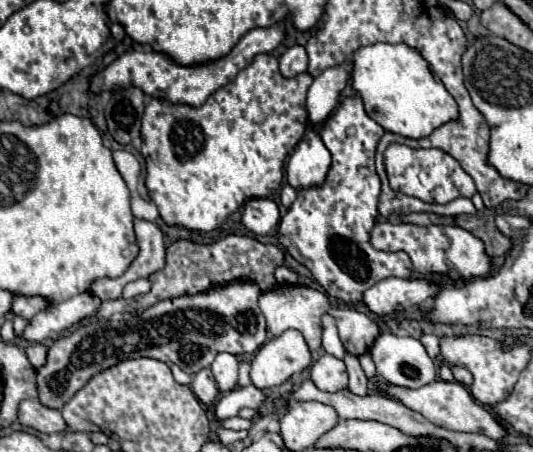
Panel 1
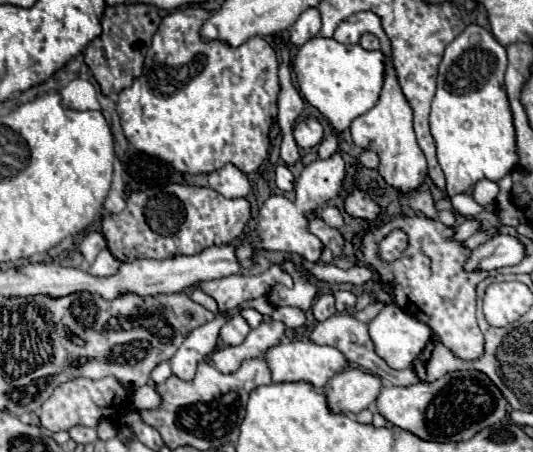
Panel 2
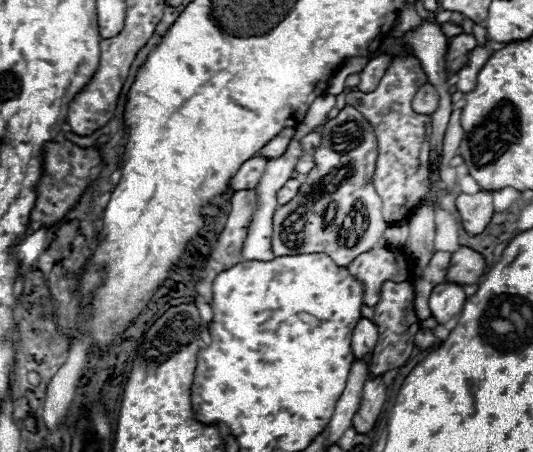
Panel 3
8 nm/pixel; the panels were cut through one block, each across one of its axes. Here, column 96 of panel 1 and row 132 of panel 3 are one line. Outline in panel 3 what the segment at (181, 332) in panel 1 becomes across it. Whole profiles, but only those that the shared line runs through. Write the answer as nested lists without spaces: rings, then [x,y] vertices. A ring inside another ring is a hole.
[[[340,112],[336,118],[328,120],[322,128],[322,142],[320,148],[316,148],[314,152],[314,160],[316,160],[316,168],[312,168],[312,172],[308,172],[306,182],[302,184],[298,196],[294,200],[290,200],[284,206],[278,206],[278,210],[274,212],[274,224],[272,224],[272,252],[274,256],[290,256],[290,254],[300,254],[300,252],[324,252],[328,254],[336,264],[340,266],[348,266],[358,254],[368,252],[370,248],[374,248],[384,230],[386,230],[386,220],[382,216],[382,202],[380,196],[376,194],[372,182],[374,176],[374,168],[376,168],[376,156],[378,156],[378,146],[376,146],[376,136],[372,126],[364,126],[366,120],[362,118],[360,112]],[[340,122],[356,122],[360,124],[358,128],[354,126],[338,126]]]

